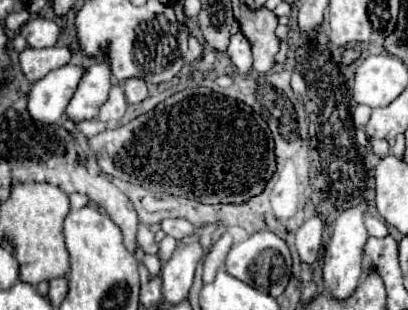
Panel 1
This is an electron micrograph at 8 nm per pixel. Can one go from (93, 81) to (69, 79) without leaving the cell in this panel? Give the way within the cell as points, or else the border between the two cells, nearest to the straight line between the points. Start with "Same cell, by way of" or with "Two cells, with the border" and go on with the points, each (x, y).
Two cells, with the border (64, 119), (67, 105), (73, 98), (81, 79), (85, 76), (86, 65)

